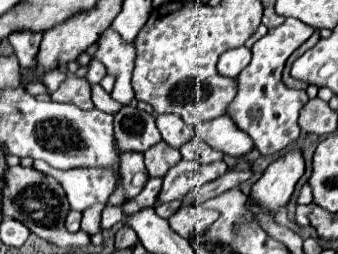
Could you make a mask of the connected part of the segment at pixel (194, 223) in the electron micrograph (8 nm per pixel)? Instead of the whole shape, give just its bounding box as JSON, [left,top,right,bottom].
[169,204,219,238]

